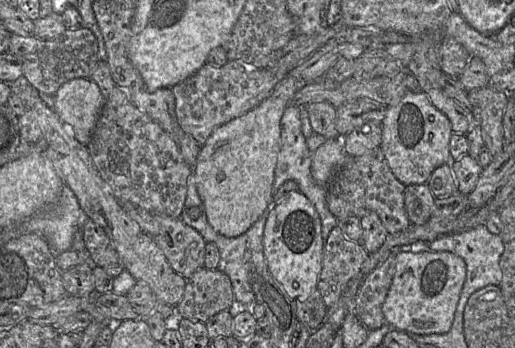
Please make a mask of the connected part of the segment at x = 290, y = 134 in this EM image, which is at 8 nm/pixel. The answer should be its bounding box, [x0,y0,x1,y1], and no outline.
[272,104,337,245]

